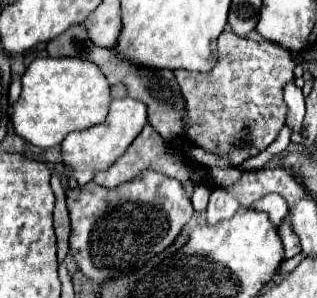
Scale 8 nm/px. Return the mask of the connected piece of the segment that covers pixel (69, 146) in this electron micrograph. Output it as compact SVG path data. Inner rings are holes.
M134 98L112 100L108 118L102 124L88 130L72 132L64 138L64 144L60 144L62 164L68 168L70 178L76 178L78 184L86 184L88 180L94 178L94 174L112 166L126 152L132 140L140 134L144 124L146 124L146 106L140 100L134 100Z

